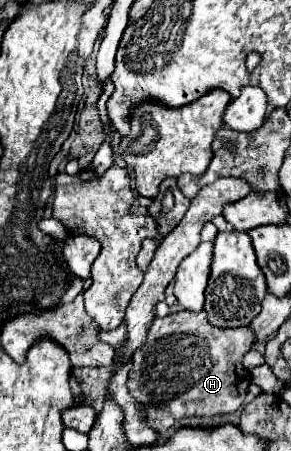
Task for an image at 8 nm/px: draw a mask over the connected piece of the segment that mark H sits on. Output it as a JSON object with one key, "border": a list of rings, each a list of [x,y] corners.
{"border":[[[179,311],[179,313],[171,313],[167,317],[157,317],[153,323],[151,323],[151,329],[149,329],[149,337],[147,337],[147,343],[133,355],[133,367],[129,371],[129,381],[127,381],[127,387],[131,391],[131,395],[135,399],[139,399],[139,403],[143,403],[147,407],[147,423],[151,423],[151,427],[155,427],[157,433],[165,433],[169,431],[181,417],[215,417],[215,415],[223,415],[223,413],[235,413],[243,401],[245,401],[245,395],[247,395],[247,387],[251,385],[251,379],[249,379],[249,371],[243,367],[243,355],[253,349],[255,345],[255,333],[251,331],[251,327],[239,327],[239,329],[217,329],[213,327],[209,321],[207,321],[207,315],[205,311]]]}

